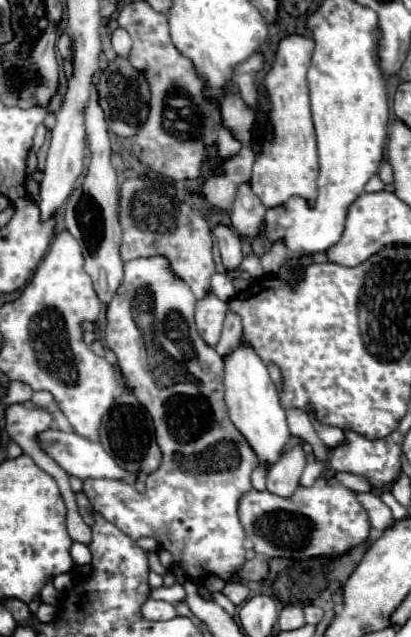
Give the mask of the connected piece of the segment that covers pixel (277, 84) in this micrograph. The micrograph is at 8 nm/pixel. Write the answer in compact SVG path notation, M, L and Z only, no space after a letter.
M290 34L278 42L276 56L270 72L264 76L264 86L270 98L268 120L272 132L262 142L260 154L254 162L254 172L250 178L254 194L264 206L280 206L290 196L302 196L314 204L316 178L318 178L318 156L316 156L316 136L310 114L310 98L306 84L306 70L314 52L314 40L304 34Z

